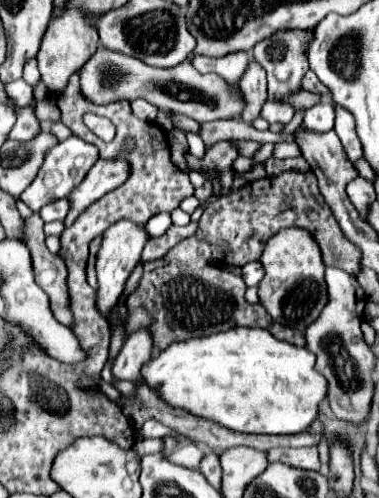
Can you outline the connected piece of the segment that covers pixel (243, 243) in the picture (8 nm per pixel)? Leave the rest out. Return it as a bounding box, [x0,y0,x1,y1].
[127,171,361,351]

